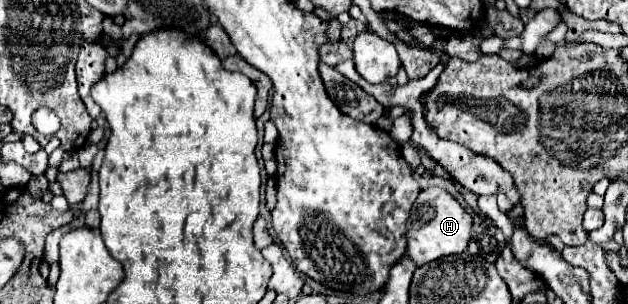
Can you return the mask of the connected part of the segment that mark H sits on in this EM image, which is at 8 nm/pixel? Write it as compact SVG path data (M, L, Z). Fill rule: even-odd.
M441 187L423 189L417 201L413 203L407 221L407 243L409 243L407 255L415 261L415 265L425 265L445 255L459 255L467 249L467 243L471 239L471 225L473 225L471 215L445 189Z

